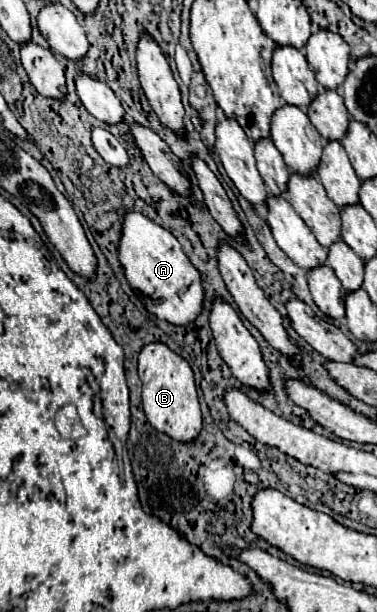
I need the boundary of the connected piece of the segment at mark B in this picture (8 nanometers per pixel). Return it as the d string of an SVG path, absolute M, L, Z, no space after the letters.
M151 342L141 348L137 370L143 382L143 410L147 414L149 424L153 428L159 428L159 432L167 432L167 436L171 436L173 440L179 442L195 440L201 432L203 418L199 410L195 374L189 362L183 356L175 354L163 342Z

